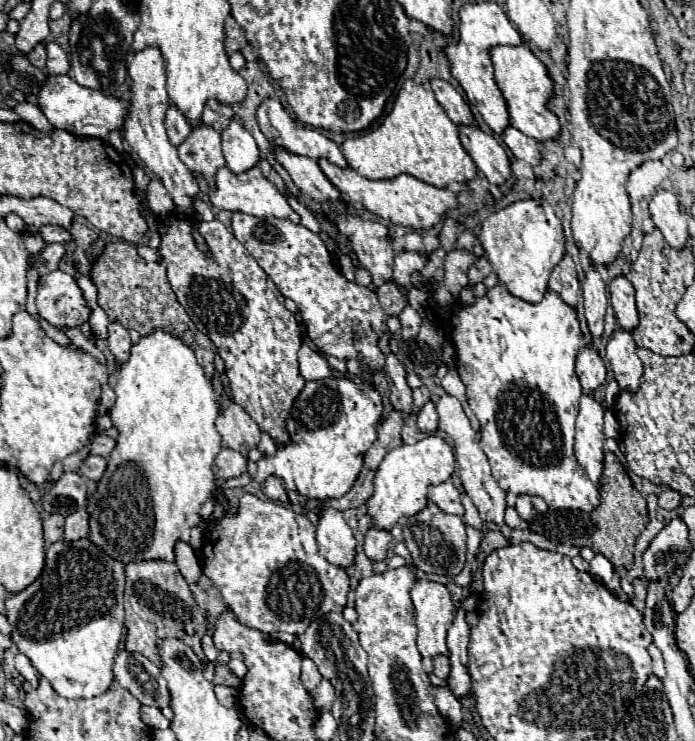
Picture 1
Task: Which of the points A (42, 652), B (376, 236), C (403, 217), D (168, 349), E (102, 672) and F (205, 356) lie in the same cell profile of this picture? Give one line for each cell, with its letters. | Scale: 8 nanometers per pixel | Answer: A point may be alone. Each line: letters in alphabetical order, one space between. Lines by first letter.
A E
B
C
D
F

